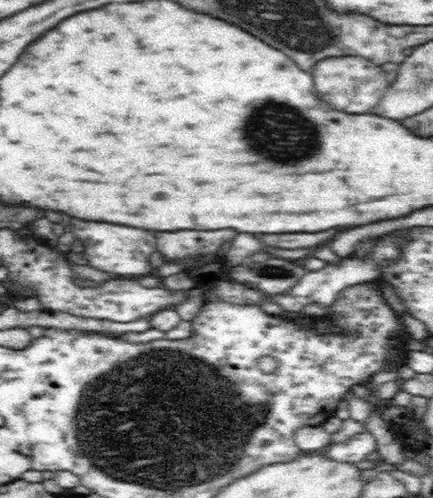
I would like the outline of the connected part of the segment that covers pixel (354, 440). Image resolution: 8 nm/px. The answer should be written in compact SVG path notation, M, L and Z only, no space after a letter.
M365 430L355 434L352 438L348 438L344 442L330 443L327 447L316 453L334 462L349 462L350 464L354 464L355 462L364 460L366 454L372 450L377 450L374 436Z

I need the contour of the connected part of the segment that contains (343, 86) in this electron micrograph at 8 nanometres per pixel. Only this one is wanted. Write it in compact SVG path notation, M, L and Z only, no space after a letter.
M330 56L328 60L320 60L320 64L312 68L312 78L314 78L318 96L324 102L332 104L336 110L342 110L348 114L364 114L368 108L374 108L376 102L380 102L384 90L388 88L380 68L360 56L346 56L346 58L336 56L336 60L332 60Z

